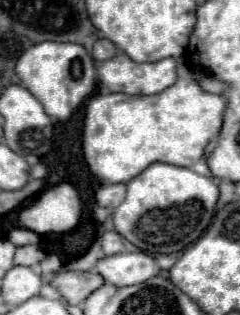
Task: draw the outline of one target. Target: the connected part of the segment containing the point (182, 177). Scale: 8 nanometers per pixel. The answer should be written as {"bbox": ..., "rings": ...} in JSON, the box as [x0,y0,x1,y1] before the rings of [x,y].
{"bbox":[113,162,219,252],"rings":[[[155,162],[127,182],[127,198],[115,208],[113,224],[121,236],[125,236],[143,252],[181,252],[205,232],[217,198],[219,188],[211,178],[189,168]]]}

